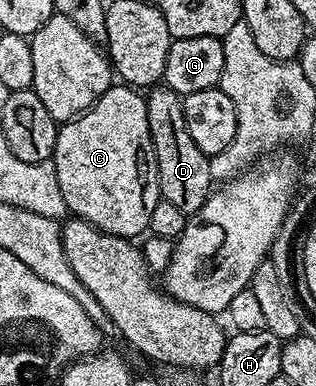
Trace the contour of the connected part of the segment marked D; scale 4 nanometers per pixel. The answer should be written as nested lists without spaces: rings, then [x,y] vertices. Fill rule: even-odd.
[[[157,85],[148,92],[145,104],[147,105],[147,125],[149,126],[151,141],[157,158],[157,176],[161,186],[161,197],[171,201],[171,205],[176,205],[185,216],[191,217],[201,210],[201,206],[209,198],[211,194],[209,183],[214,182],[214,177],[209,171],[210,156],[203,154],[199,149],[199,145],[195,145],[195,141],[191,141],[191,133],[187,133],[187,121],[183,118],[181,100],[182,96],[175,94],[170,87]]]

